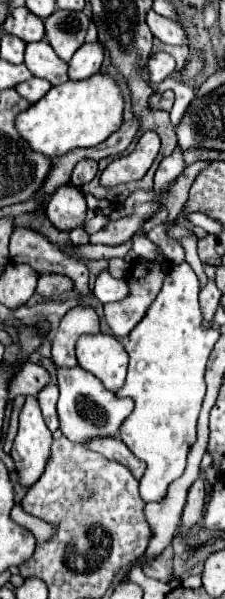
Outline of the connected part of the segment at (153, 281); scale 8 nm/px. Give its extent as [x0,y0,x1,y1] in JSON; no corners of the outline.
[105,253,169,337]

